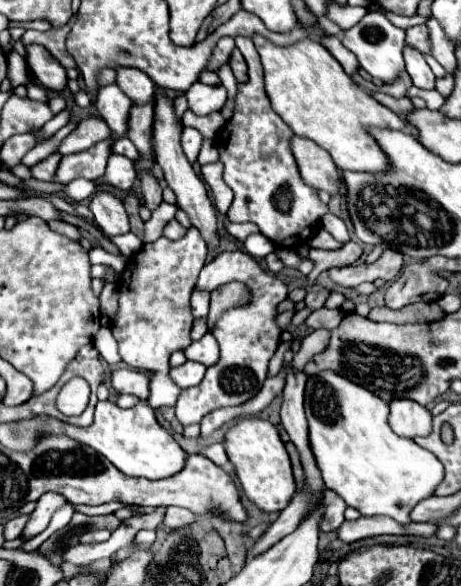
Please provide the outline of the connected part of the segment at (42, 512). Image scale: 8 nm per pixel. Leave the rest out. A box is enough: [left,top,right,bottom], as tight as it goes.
[21,493,67,541]

